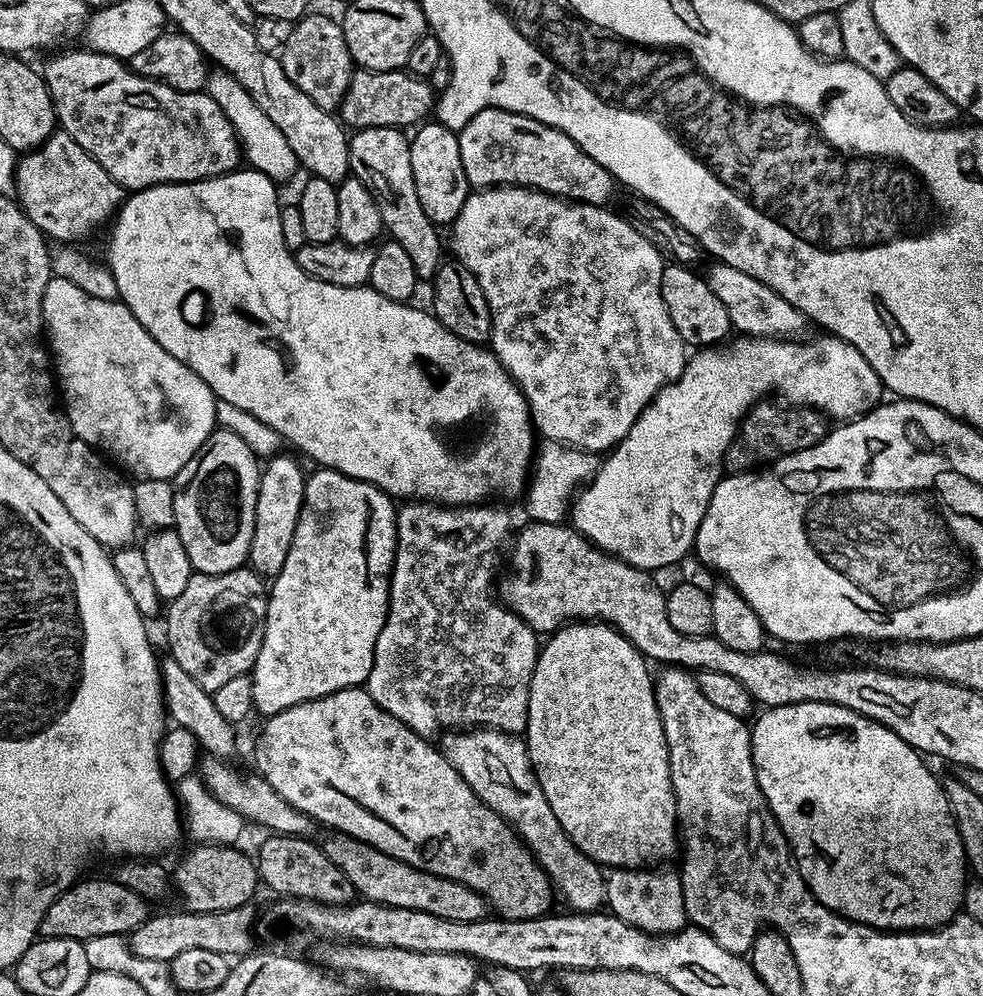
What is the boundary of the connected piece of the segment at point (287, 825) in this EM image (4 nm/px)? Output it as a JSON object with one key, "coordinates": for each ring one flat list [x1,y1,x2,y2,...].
{"coordinates":[[205,755,198,765,199,775,202,777,205,786,210,794,218,800,225,803,231,810,237,811,242,819,250,823,260,824,267,829,269,833,282,836,302,836,311,837,314,829,314,821,302,810,290,806,270,782,266,782,258,774,247,776,244,772,239,772,227,759]]}

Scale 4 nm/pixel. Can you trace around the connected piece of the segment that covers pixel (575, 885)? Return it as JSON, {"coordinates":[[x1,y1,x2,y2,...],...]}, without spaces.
{"coordinates":[[470,728,467,730,448,730,443,733,442,751,450,766,462,774,464,781,478,794,478,798,490,810,494,810,498,815,507,820,517,835,527,844,539,861,541,868,547,873,548,879,552,882,552,887,569,904,573,913,595,912,605,907,606,886,604,885,606,876,601,865,590,859,562,830,562,822,554,818,554,810,550,810,550,802,546,802,546,794,542,794,542,786,538,786,538,778,532,769,528,745,519,735,511,732,503,732,497,728]]}

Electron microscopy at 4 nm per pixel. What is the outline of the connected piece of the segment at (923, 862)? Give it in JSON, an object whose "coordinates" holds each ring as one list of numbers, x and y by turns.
{"coordinates":[[802,702,801,704,787,704,786,706,778,706,761,711,761,716,755,717,756,725,751,725,752,734,752,761,754,762,754,770,756,771,756,781,760,787,760,793,764,796,764,801,768,803,768,808,772,812,772,817,778,822,778,826,782,830,782,834,788,840,788,847,792,849,792,859,796,861,796,868,800,872,800,876,804,880,805,886,814,894,814,898,818,898,818,902,822,902,822,906,826,906,832,912,838,912,845,916,848,920,853,920,856,924,868,924,871,928,878,928,890,932,914,932,917,930,931,930,934,928,942,928,949,920,953,920,961,911,962,901,964,899,964,890,966,881,964,881,964,872,966,876,966,861,964,858,964,847,960,841,960,835,956,829,956,823,952,817,952,811,948,805,948,799,944,793,943,783,924,765,925,757,917,752,915,748,911,748,905,740,898,738,898,734,894,734,884,724,879,724,876,720,866,718,862,714,858,714,854,710,846,710,846,706,834,706,826,702]]}

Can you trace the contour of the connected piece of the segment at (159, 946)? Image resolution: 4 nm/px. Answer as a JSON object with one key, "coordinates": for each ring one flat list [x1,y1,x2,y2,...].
{"coordinates":[[251,903,243,904,241,908,226,910,225,912,160,912,149,915,147,920,143,920,127,937,127,944,132,948,134,954,141,958,150,958,151,961,168,963,168,961,178,958,178,954,183,954,185,950,214,950,214,954,222,954,229,958,239,958,248,955,253,951,254,925,258,919,257,909,252,909]]}

